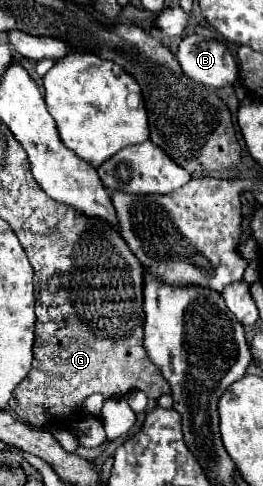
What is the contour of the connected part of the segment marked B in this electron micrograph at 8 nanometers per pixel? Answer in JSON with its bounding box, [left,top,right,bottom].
[176,34,238,88]

